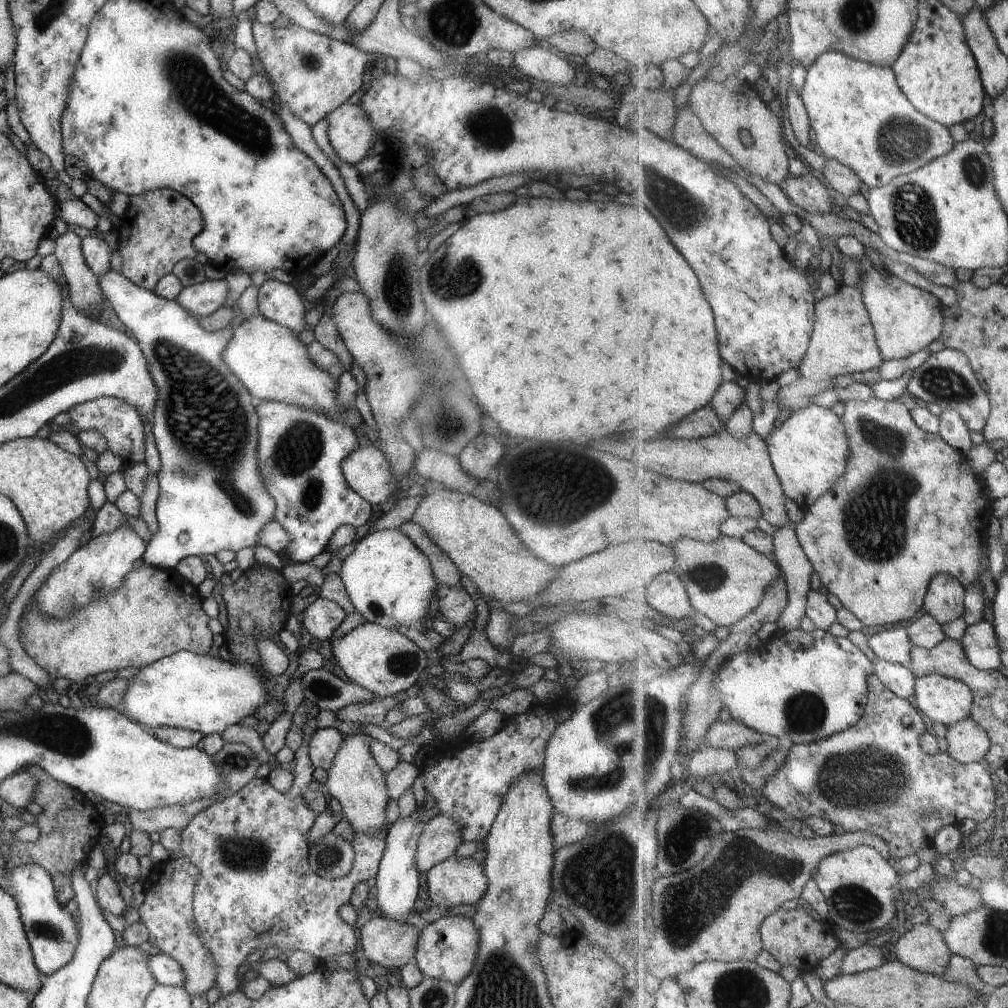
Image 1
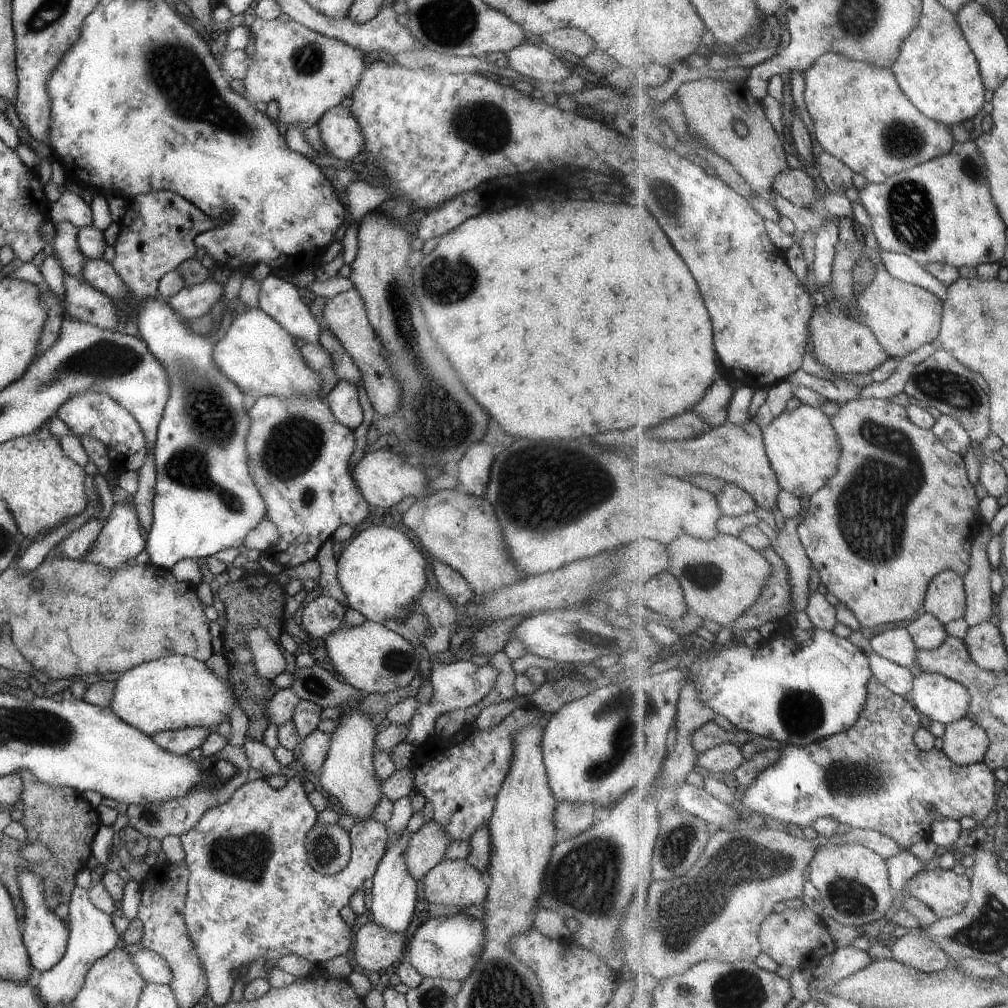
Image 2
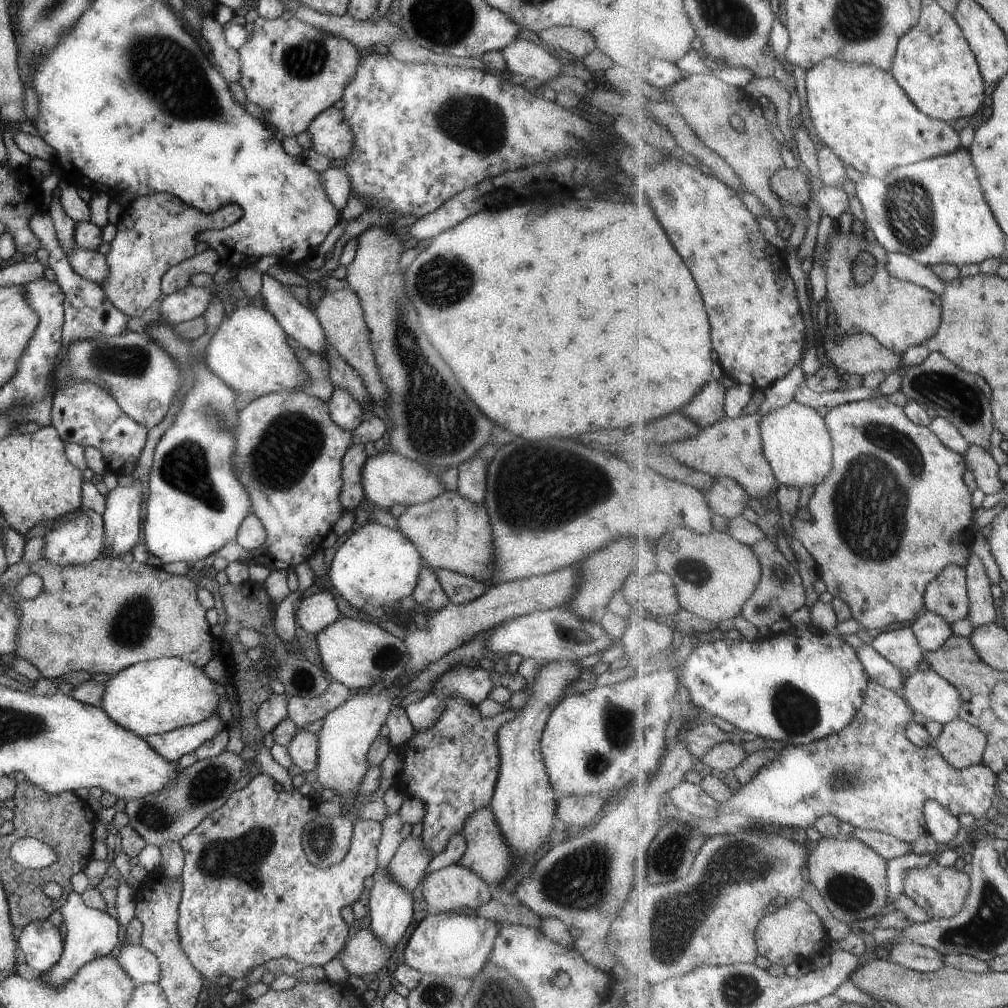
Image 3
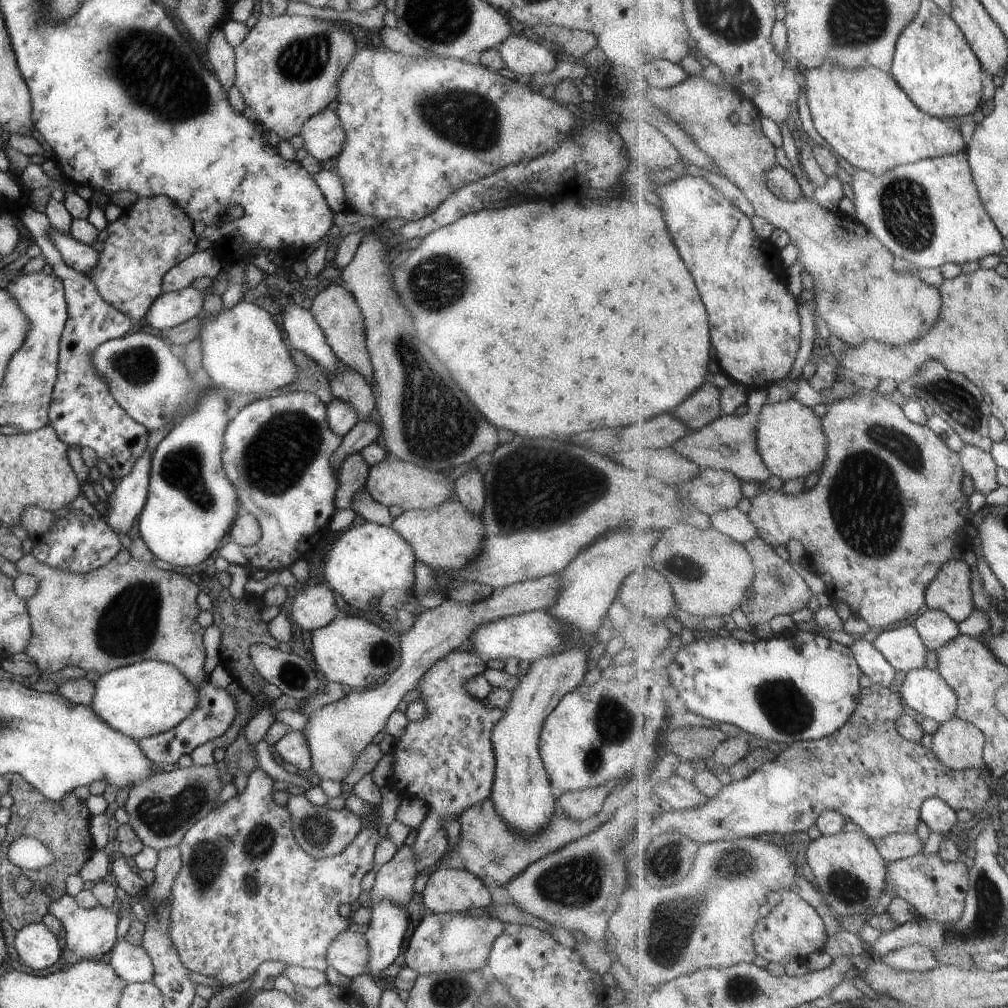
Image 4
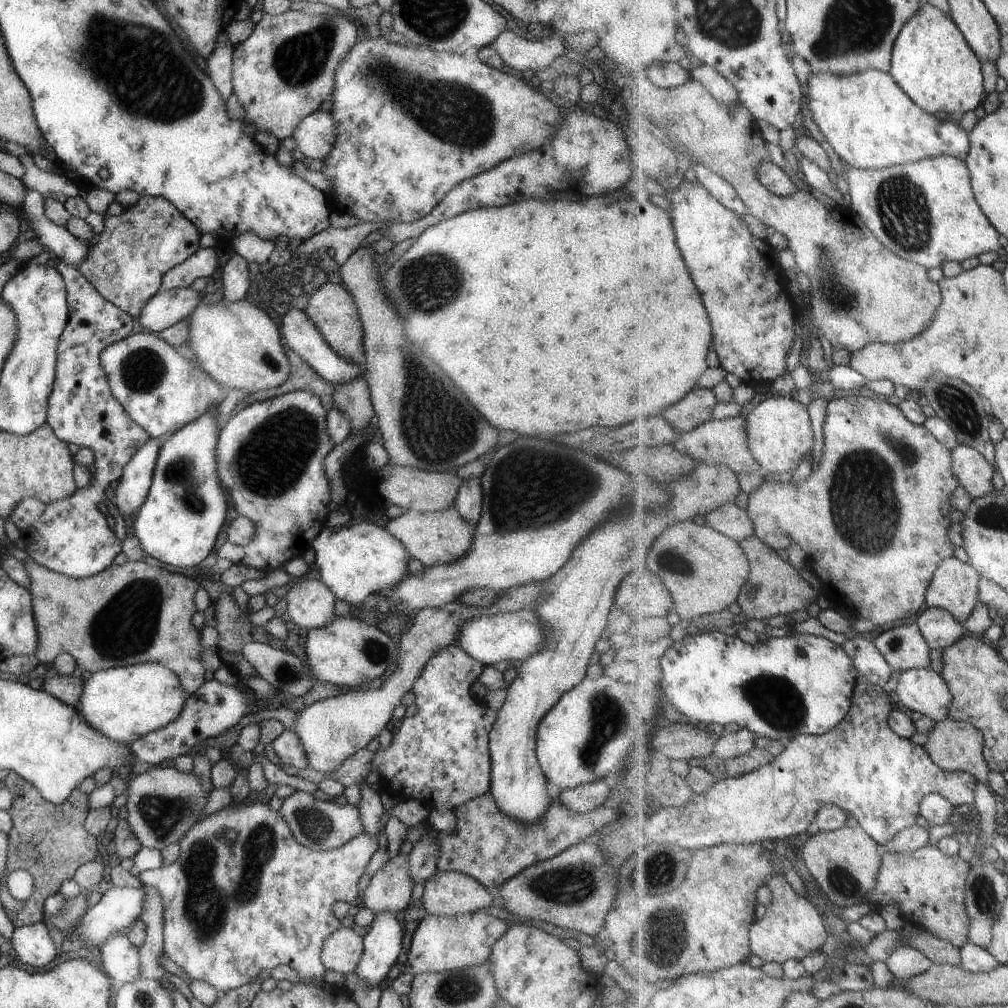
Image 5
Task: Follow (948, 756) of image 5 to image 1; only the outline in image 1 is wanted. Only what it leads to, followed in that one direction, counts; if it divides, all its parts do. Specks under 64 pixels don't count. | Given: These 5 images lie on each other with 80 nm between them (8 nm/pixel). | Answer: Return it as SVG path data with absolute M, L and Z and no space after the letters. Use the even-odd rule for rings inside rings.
M971 717L949 726L945 737L949 741L949 754L962 763L985 763L992 749L988 731Z

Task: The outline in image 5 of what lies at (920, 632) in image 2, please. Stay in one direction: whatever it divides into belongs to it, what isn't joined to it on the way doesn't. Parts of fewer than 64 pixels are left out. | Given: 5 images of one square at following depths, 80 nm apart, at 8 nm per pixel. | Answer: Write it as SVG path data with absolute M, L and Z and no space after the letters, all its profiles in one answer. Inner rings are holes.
M928 606L918 616L916 623L928 640L929 646L940 651L955 645L960 638L968 634L963 624L951 612L942 608Z

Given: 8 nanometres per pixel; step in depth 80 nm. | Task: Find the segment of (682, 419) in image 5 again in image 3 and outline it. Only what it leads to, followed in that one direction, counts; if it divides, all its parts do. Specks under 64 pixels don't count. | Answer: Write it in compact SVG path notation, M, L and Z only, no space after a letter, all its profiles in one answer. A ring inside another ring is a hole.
M711 380L684 408L683 413L703 429L713 426L727 417L725 410L726 392L727 389L721 382Z

